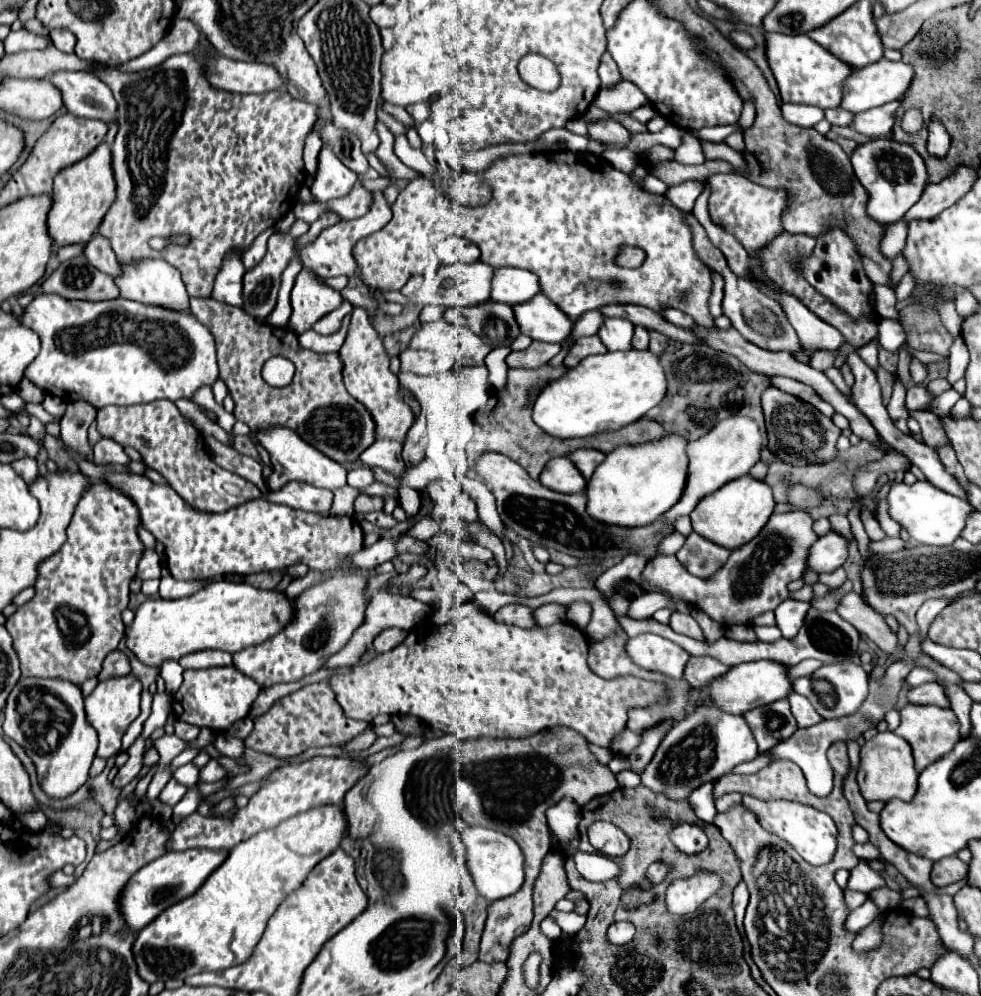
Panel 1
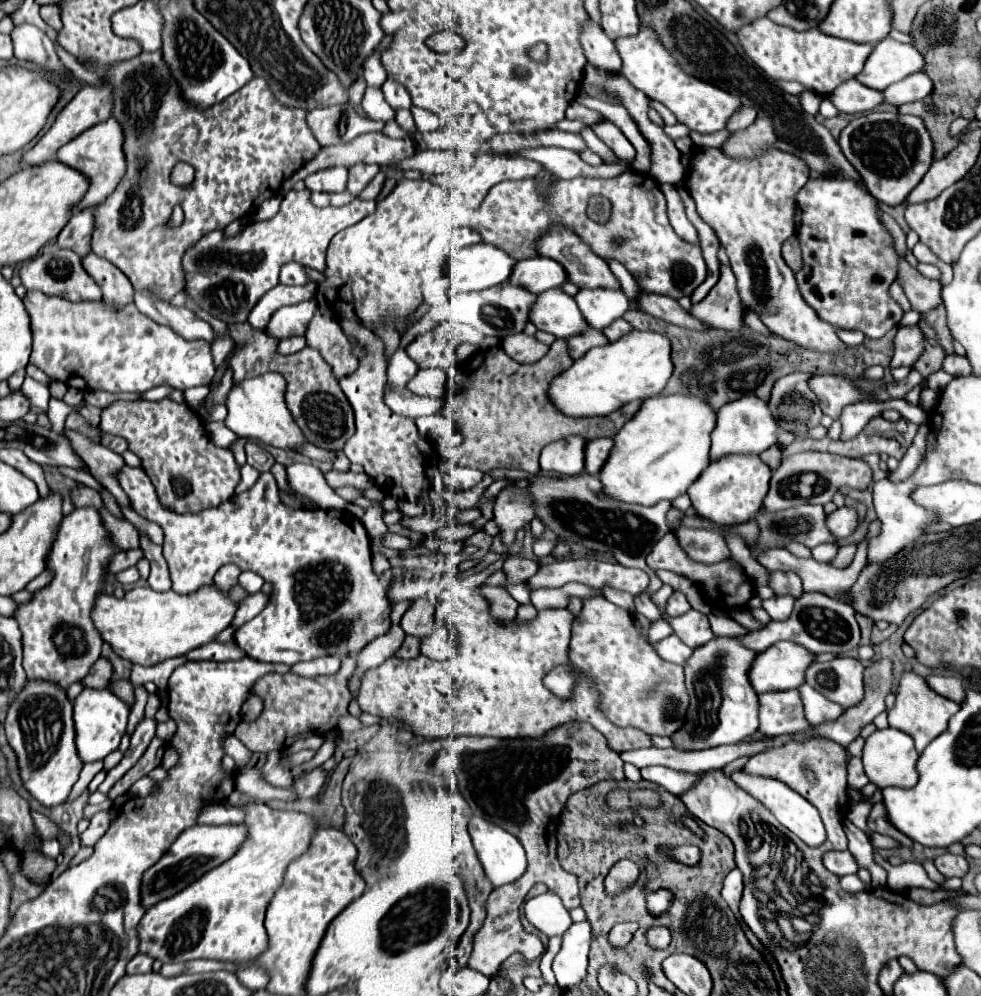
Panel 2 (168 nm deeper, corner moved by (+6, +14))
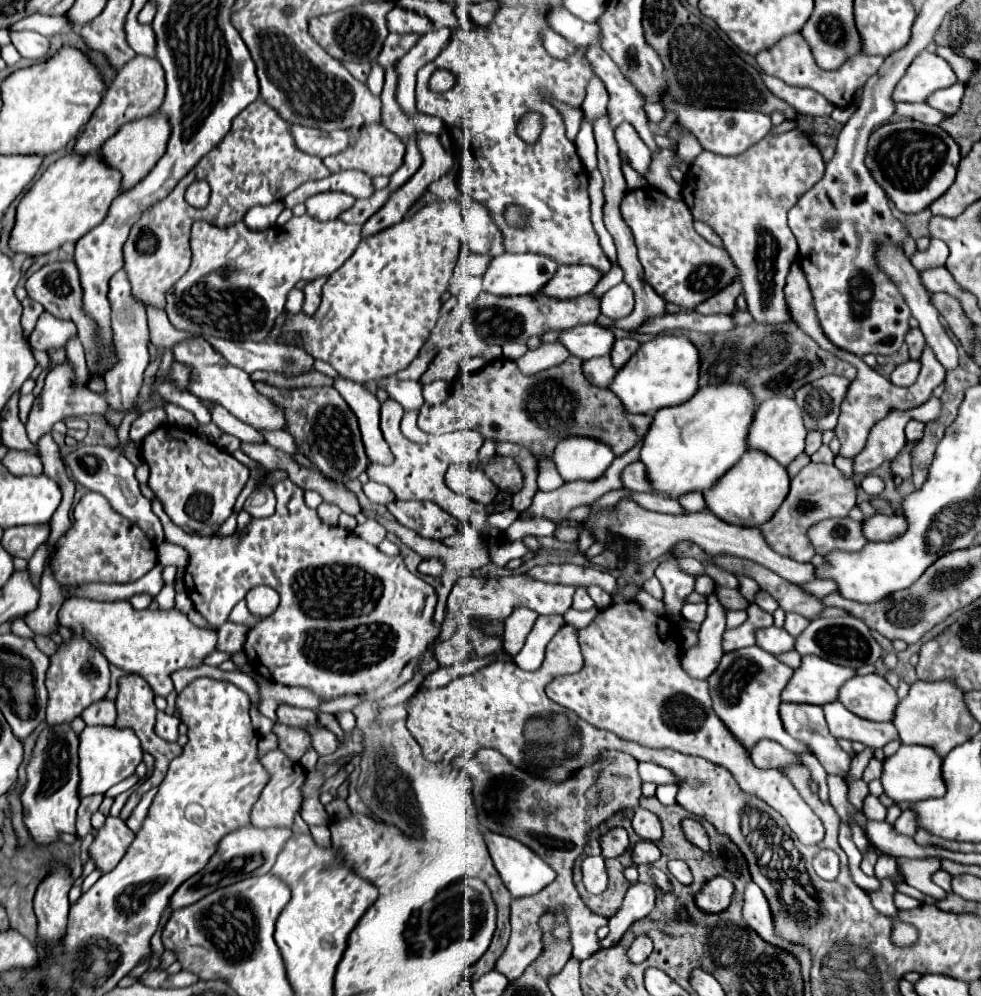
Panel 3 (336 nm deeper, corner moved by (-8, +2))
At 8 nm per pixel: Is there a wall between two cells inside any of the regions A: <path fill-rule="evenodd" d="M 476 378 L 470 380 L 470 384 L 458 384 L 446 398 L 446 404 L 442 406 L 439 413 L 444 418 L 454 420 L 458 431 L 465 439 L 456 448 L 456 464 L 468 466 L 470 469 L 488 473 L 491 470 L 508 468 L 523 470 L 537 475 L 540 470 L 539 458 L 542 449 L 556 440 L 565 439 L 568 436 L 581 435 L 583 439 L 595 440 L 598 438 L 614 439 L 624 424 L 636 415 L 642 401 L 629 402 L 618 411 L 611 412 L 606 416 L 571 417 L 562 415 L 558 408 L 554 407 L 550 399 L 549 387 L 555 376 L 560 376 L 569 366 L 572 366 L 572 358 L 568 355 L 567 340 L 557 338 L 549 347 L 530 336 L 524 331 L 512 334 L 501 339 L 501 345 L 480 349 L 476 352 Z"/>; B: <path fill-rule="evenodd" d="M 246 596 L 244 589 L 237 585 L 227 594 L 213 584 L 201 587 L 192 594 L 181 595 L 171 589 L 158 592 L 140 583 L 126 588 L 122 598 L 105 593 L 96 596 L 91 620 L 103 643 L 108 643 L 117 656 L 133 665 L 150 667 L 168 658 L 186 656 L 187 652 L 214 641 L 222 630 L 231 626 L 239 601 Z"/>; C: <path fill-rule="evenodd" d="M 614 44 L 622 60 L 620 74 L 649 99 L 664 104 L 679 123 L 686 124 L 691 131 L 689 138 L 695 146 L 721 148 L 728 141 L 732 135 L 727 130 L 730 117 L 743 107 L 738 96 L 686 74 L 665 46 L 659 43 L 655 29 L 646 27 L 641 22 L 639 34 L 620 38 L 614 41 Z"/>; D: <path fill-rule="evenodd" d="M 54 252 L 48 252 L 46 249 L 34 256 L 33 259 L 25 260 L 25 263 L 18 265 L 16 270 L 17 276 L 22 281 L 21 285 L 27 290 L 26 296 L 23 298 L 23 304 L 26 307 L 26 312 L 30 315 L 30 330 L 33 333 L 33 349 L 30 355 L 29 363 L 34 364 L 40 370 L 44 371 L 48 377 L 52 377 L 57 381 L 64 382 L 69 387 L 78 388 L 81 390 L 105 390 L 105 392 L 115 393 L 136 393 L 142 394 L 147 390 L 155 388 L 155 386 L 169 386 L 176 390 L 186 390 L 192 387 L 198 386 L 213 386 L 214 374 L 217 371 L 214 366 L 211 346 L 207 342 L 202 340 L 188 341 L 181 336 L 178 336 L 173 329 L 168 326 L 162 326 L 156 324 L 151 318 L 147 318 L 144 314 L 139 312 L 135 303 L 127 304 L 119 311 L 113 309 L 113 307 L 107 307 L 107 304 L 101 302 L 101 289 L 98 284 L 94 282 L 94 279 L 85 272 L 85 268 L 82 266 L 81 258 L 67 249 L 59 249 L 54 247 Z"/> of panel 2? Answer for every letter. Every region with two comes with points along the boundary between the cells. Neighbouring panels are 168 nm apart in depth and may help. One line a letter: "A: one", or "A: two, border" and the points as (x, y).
A: two, border (501, 345), (502, 349), (519, 363), (529, 363), (540, 359), (549, 347)
B: one
C: two, border (726, 129), (709, 134), (691, 131)
D: two, border (27, 291), (37, 289), (46, 295), (61, 296), (73, 302), (100, 300)

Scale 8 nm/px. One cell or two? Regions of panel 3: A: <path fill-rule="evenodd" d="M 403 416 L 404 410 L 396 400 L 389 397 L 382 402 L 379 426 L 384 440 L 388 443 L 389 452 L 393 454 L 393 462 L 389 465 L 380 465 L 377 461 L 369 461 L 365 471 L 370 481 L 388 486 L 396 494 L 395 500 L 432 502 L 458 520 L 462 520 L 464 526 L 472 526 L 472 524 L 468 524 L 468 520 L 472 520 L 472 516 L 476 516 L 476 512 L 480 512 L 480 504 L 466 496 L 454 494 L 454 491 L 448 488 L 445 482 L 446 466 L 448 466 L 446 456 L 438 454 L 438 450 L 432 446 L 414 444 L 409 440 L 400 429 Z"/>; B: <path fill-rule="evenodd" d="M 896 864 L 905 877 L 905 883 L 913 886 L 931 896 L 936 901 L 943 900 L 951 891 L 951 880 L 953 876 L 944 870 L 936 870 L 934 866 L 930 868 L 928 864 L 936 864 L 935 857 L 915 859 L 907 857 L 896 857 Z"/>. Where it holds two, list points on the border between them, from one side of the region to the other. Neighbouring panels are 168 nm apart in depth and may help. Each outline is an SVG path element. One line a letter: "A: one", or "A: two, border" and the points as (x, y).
A: one
B: two, border (934, 872), (930, 877), (931, 880), (948, 891)

